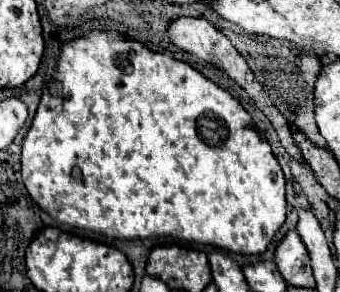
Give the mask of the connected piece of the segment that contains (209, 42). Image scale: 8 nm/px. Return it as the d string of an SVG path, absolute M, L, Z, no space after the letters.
M178 17L176 21L170 23L170 27L168 27L168 35L170 35L172 43L174 43L178 49L196 55L196 57L202 59L202 61L212 63L214 67L218 67L220 71L224 71L230 79L234 79L234 81L236 81L236 83L238 83L238 85L240 85L240 87L252 97L252 101L254 101L256 107L268 117L268 121L274 125L274 129L276 129L276 133L278 133L278 137L280 137L282 147L286 149L286 153L288 153L290 157L294 157L296 161L302 161L300 149L296 147L296 143L294 143L294 139L292 139L292 133L290 133L290 127L288 127L286 119L280 115L280 111L276 111L276 107L272 105L272 101L268 99L266 91L264 91L264 89L260 87L260 83L256 81L256 77L254 77L254 73L250 71L250 67L248 67L248 63L244 61L244 57L234 49L234 45L228 41L228 37L224 37L222 31L218 31L218 29L216 29L212 23L208 23L206 19Z

